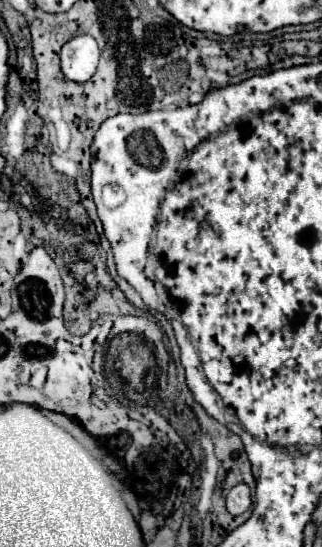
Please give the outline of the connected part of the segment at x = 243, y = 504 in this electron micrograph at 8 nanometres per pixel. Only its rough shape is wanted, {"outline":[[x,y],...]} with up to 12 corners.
{"outline":[[233,486],[227,494],[227,510],[233,516],[251,506],[249,486]]}

